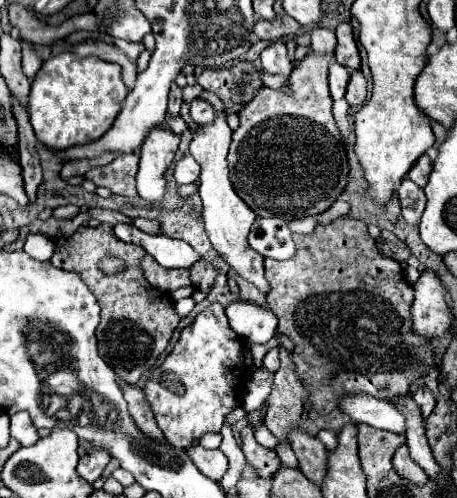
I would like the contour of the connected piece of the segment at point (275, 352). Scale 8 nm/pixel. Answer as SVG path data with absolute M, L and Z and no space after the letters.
M275 347L264 357L262 367L268 371L276 371L278 370L279 365L279 347Z

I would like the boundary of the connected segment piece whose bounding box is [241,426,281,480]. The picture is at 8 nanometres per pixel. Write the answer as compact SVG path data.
M251 426L243 428L241 440L243 440L243 454L247 458L247 464L251 464L259 472L259 476L263 476L265 480L271 480L275 468L279 468L281 464L277 452L261 446L253 436Z

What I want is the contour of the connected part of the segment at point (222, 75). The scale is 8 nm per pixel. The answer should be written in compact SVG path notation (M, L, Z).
M245 60L235 62L231 68L203 68L197 76L197 84L207 92L217 94L225 102L225 108L239 102L249 104L263 86L255 66Z

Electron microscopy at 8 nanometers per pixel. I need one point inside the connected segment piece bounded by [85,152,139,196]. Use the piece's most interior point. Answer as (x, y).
(119, 176)

